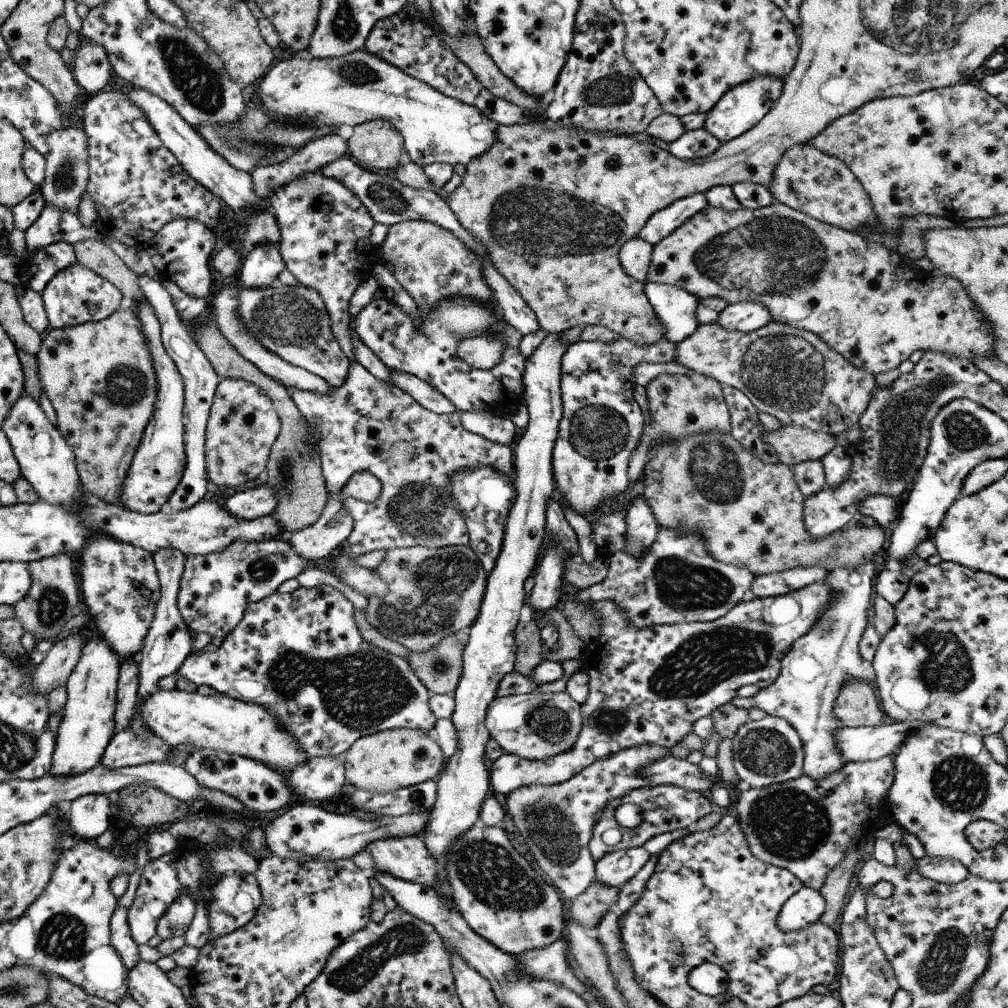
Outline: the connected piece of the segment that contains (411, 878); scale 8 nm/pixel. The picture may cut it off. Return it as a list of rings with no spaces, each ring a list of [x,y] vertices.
[[[419,836],[384,838],[370,842],[365,849],[372,854],[374,869],[378,872],[388,872],[406,882],[432,888],[440,882],[438,864]]]

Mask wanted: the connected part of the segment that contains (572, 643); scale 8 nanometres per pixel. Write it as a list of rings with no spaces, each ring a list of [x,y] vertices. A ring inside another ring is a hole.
[[[552,608],[546,614],[550,616],[550,622],[559,630],[559,643],[554,650],[543,651],[543,660],[562,663],[564,660],[579,659],[588,644],[576,636],[574,628],[570,626],[570,622],[566,620],[560,609]]]

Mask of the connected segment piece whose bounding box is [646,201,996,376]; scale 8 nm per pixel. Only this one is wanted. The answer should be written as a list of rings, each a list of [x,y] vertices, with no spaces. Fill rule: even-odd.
[[[778,201],[761,209],[750,210],[742,207],[735,211],[724,210],[709,204],[702,212],[698,212],[684,224],[681,224],[670,236],[664,237],[664,240],[660,240],[656,246],[653,246],[646,280],[647,282],[664,283],[684,288],[686,292],[692,293],[699,300],[718,296],[718,298],[724,298],[729,305],[742,301],[760,302],[768,308],[772,321],[814,332],[829,347],[832,347],[833,351],[844,356],[850,364],[853,364],[856,368],[862,368],[862,370],[870,372],[874,376],[899,367],[916,350],[954,354],[956,358],[966,358],[970,362],[974,362],[974,358],[982,358],[982,356],[996,356],[994,354],[996,352],[996,336],[992,332],[992,324],[984,318],[980,308],[976,308],[976,304],[972,304],[972,298],[968,296],[968,292],[966,292],[964,284],[960,284],[960,280],[935,272],[925,275],[920,270],[915,270],[913,264],[896,251],[888,250],[882,244],[868,242],[859,234],[816,220]]]

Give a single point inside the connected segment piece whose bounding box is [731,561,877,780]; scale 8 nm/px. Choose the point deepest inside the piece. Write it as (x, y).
(818, 664)

